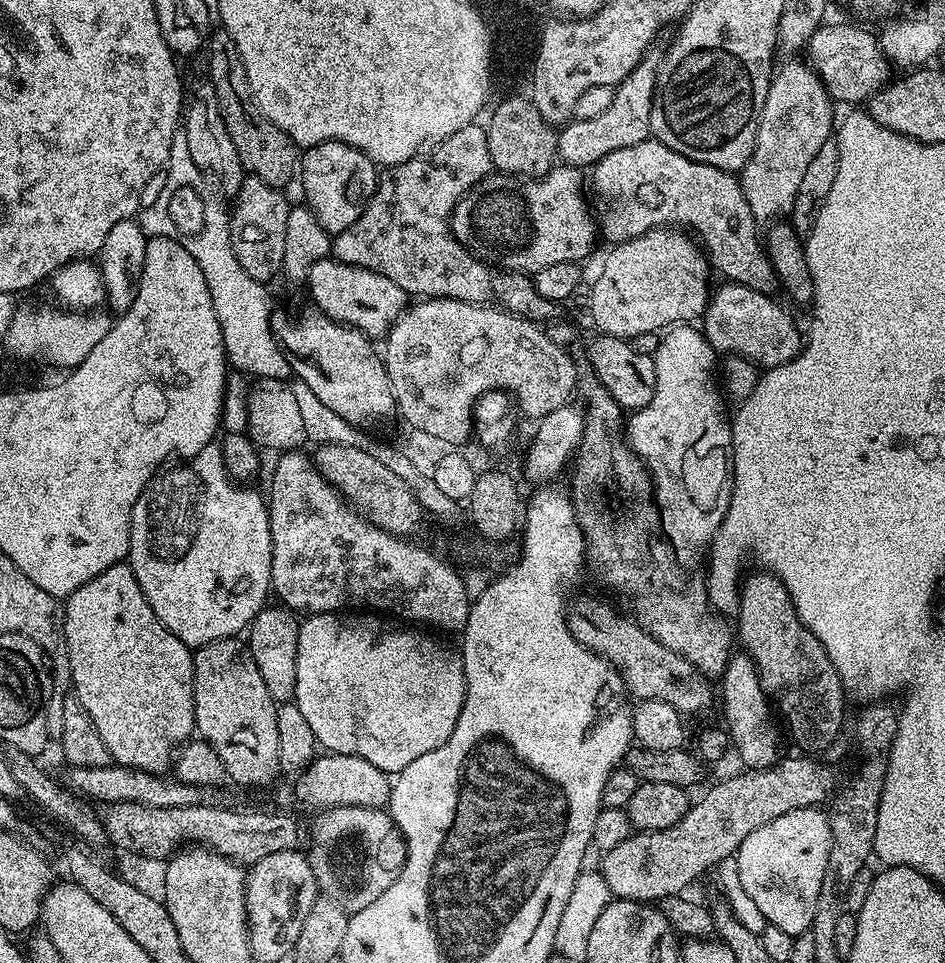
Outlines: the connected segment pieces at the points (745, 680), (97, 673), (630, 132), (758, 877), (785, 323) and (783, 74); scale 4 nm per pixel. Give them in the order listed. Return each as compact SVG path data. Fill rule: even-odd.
M746 654L733 655L728 665L724 667L724 674L719 684L718 696L719 699L720 696L724 699L725 722L723 721L723 723L726 725L731 747L740 755L740 760L744 763L741 765L745 769L768 768L776 763L778 759L776 751L780 748L781 729L774 719L773 709L765 697L760 679L756 676L756 665ZM772 716L774 721L772 721ZM775 723L778 729L776 729Z
M128 563L102 570L102 574L90 578L90 582L78 586L78 590L66 597L64 633L70 650L71 691L82 710L86 710L90 722L94 722L94 730L98 730L98 738L106 742L113 761L124 768L167 773L173 767L178 749L193 739L196 732L194 652L158 622Z
M649 54L634 66L621 84L615 85L614 102L598 118L573 119L559 129L556 138L556 155L569 168L591 169L606 154L622 150L626 146L638 146L638 142L649 139L652 123L650 114L654 106L656 75L660 72L661 57Z
M819 807L799 808L790 814L782 814L782 818L774 818L774 822L766 822L766 826L758 826L754 834L745 838L734 854L734 876L740 881L742 890L750 894L754 906L758 906L767 923L797 937L811 929L814 910L818 906L818 890L822 890L822 878L826 874L831 849L832 831L827 811Z
M731 282L721 285L717 292L715 289L709 295L708 307L702 317L704 336L717 354L735 354L770 369L788 364L801 352L806 340L803 335L800 337L795 318L782 305L775 304L769 293Z
M789 59L773 75L754 150L746 166L738 173L746 202L750 202L750 210L757 222L776 222L791 213L794 198L798 198L798 186L802 183L804 171L808 169L814 154L822 150L834 132L834 101L812 69L811 63L801 60Z

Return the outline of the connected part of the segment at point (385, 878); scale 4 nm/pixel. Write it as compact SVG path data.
M342 806L341 808L325 808L315 813L316 821L312 824L312 845L306 848L310 862L310 870L314 870L317 889L327 899L332 900L349 914L362 910L378 898L378 894L386 894L390 886L402 874L402 866L408 857L408 847L400 827L392 821L384 808L363 808L362 806Z

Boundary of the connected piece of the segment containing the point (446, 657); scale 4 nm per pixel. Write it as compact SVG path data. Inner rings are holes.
M347 611L342 612L313 612L305 615L300 620L300 629L298 630L298 682L296 683L295 703L298 710L306 718L306 726L314 734L317 745L328 752L337 752L347 756L357 756L366 758L366 762L374 762L378 770L389 774L398 774L414 758L422 758L422 754L430 754L430 750L438 750L450 734L454 734L458 714L462 714L464 705L464 695L468 683L464 681L464 657L459 651L447 648L440 640L435 640L432 636L427 636L427 631L417 630L412 626L401 626L399 623L385 618L380 614L349 614Z

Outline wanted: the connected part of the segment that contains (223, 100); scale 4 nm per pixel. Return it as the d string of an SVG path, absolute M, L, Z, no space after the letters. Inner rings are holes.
M223 30L216 31L206 41L208 68L212 71L210 83L216 92L222 118L226 118L226 130L230 130L230 138L234 138L238 158L242 158L242 166L247 175L256 176L272 188L287 189L287 184L291 180L293 183L298 172L298 145L278 126L274 126L274 122L270 122L270 118L262 114L262 110L258 110L252 100L246 70L234 46L234 38L230 38L230 34Z

